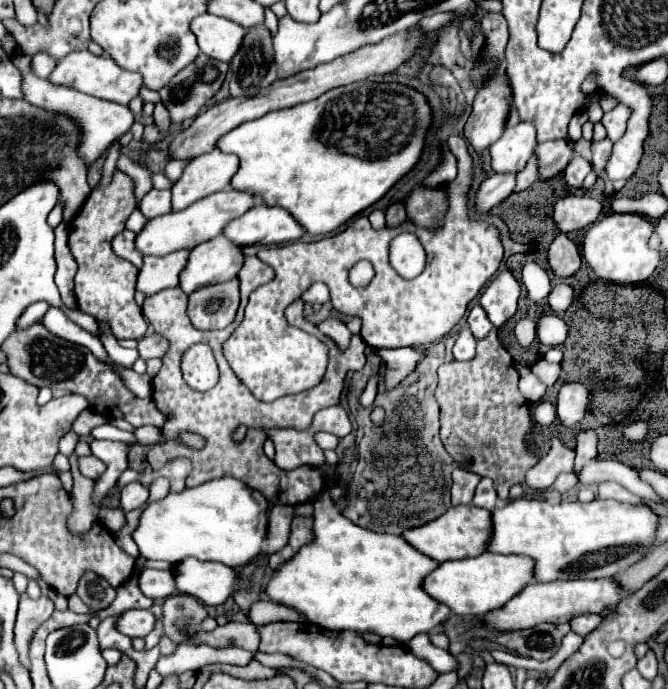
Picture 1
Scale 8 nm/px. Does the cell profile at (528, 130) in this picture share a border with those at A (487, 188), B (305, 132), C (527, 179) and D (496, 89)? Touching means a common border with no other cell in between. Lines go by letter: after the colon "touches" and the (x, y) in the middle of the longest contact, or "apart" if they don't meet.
A: touches (505, 173)
B: apart
C: touches (525, 165)
D: touches (498, 139)

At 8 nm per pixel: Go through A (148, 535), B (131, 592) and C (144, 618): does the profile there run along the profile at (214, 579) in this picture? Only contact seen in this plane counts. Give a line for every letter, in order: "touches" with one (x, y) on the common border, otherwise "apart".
A: touches (205, 560)
B: apart
C: apart

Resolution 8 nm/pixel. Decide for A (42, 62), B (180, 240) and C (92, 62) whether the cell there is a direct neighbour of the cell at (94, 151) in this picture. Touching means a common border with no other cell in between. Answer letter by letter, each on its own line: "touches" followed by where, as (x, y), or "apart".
A: touches (34, 72)
B: apart
C: touches (87, 93)

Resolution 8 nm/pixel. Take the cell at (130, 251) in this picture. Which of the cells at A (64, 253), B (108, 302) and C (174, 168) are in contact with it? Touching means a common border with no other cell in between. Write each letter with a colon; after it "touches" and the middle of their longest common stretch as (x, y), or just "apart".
A: apart
B: touches (119, 255)
C: apart

